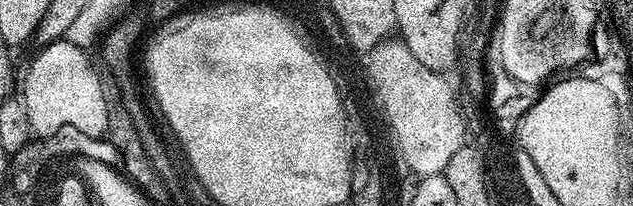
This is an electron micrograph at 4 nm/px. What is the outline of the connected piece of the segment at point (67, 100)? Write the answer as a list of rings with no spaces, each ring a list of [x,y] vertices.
[[[66,40],[48,42],[31,62],[21,97],[29,112],[29,124],[36,135],[57,132],[62,126],[77,128],[93,138],[106,135],[107,108],[101,92],[99,70],[91,66],[88,51]]]

